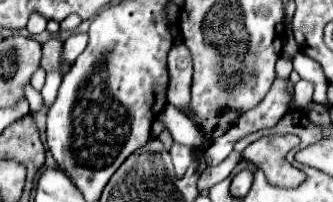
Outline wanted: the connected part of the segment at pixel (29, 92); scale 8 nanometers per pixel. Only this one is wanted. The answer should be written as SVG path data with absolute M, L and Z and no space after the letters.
M28 85L28 87L26 87L26 99L28 99L28 103L30 103L30 113L36 115L36 113L42 109L42 95L40 95L38 91L34 91L32 85Z

